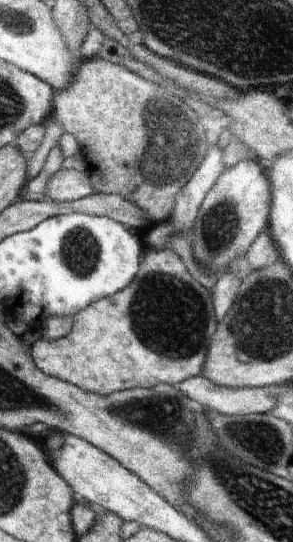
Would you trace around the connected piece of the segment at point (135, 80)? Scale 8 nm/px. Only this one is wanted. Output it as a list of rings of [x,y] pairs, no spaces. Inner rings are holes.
[[[100,57],[78,62],[73,80],[64,89],[53,90],[52,99],[54,100],[52,116],[56,117],[56,121],[60,123],[60,127],[64,129],[64,133],[70,133],[78,142],[81,149],[80,154],[88,162],[89,168],[86,173],[88,177],[90,177],[90,183],[92,183],[96,194],[121,195],[124,199],[128,199],[130,203],[136,203],[136,205],[144,211],[144,217],[150,221],[151,225],[166,221],[172,213],[176,195],[180,193],[182,186],[194,175],[194,172],[203,161],[210,145],[206,139],[206,129],[203,128],[198,120],[200,115],[183,99],[176,97],[176,95],[168,91],[168,89],[164,89],[161,85],[156,85],[156,83],[152,83],[150,80],[140,77],[138,74],[134,73],[134,71],[126,69],[124,65],[112,63]]]

